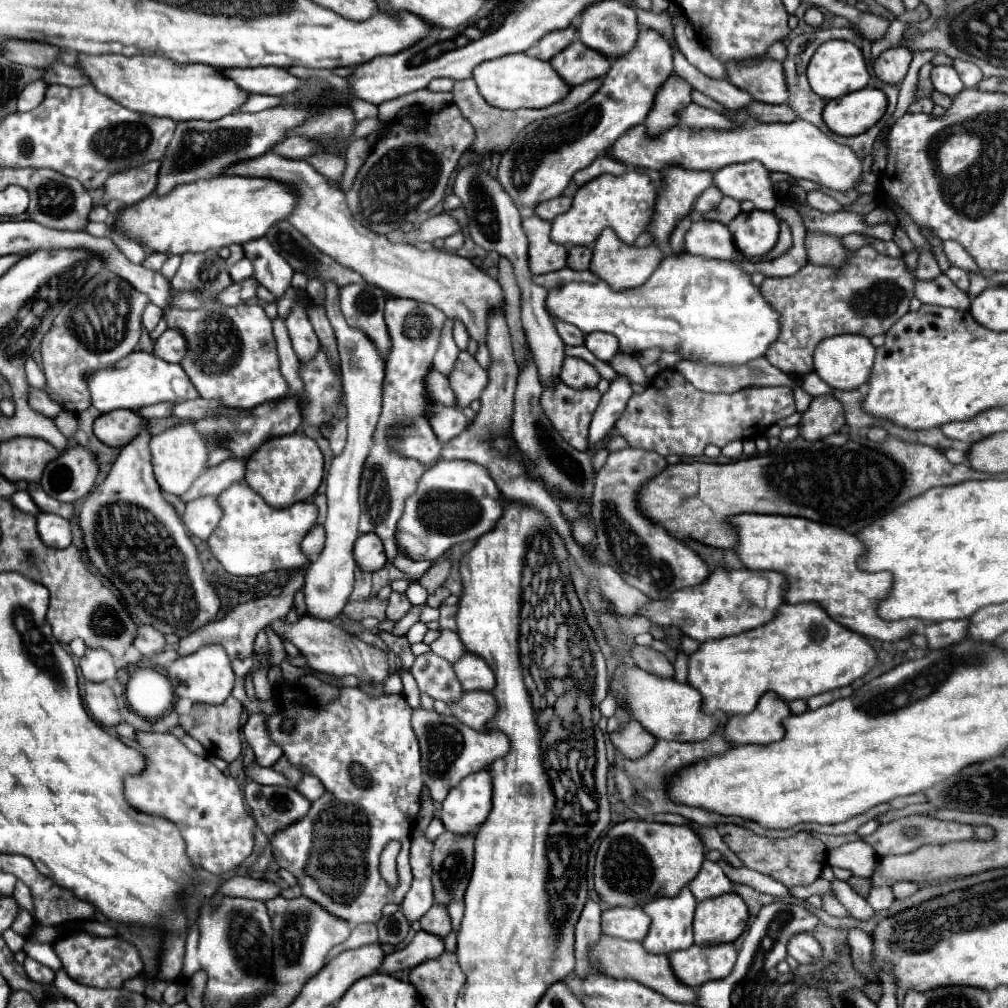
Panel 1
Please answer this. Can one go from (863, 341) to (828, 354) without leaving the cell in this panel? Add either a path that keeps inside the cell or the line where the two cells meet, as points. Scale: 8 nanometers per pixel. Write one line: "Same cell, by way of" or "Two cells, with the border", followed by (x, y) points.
Same cell, by way of (845, 344)

